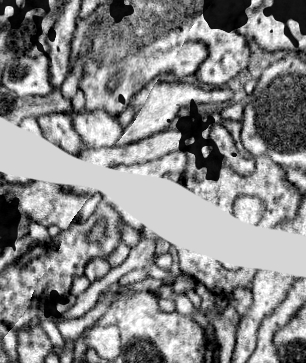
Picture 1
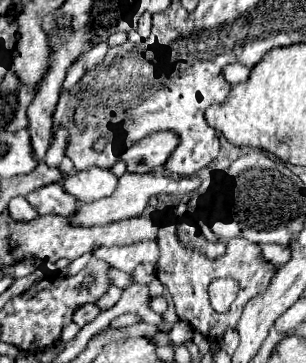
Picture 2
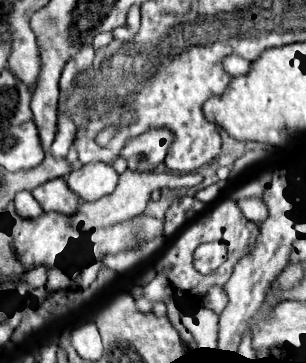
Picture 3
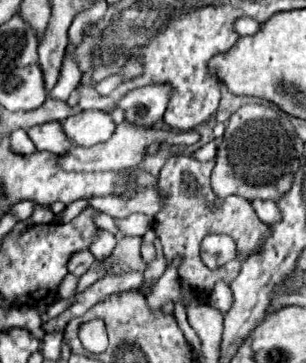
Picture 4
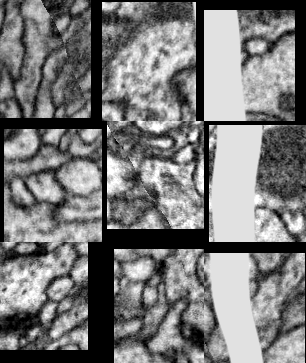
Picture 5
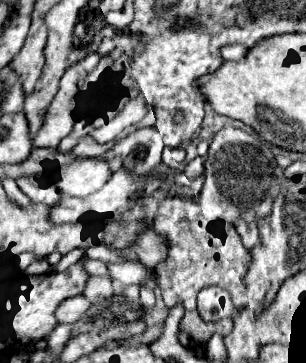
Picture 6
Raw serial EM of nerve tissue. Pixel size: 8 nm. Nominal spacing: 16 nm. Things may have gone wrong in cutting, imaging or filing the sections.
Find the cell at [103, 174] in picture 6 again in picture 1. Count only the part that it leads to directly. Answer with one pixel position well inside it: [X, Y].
[101, 130]

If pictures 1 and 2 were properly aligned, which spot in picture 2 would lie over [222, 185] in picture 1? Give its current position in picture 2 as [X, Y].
[194, 274]

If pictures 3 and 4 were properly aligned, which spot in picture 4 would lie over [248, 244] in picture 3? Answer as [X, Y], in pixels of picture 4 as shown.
[258, 245]

